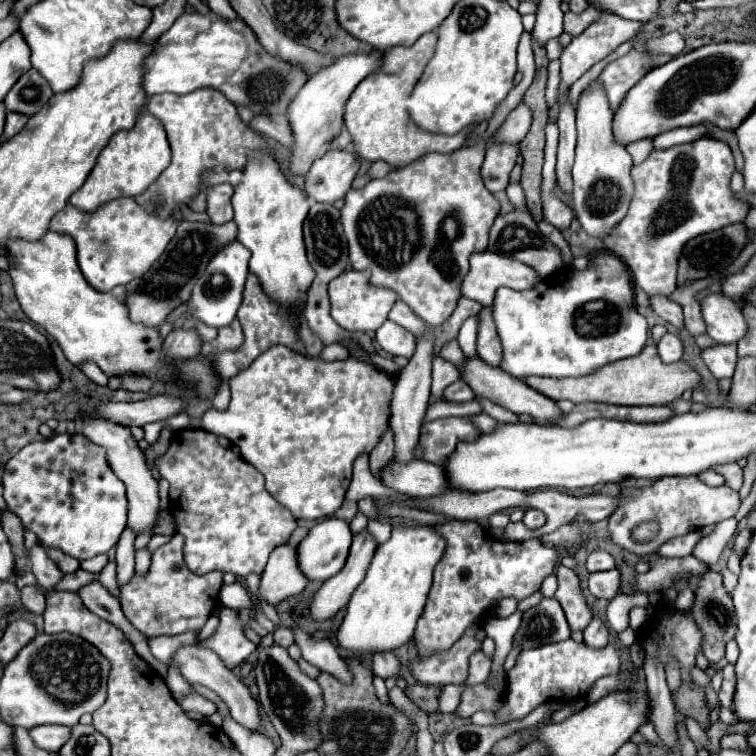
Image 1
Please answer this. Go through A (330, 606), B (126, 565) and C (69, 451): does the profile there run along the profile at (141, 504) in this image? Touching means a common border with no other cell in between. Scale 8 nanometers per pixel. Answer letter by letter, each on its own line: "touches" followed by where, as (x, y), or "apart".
A: apart
B: touches (131, 530)
C: touches (112, 470)

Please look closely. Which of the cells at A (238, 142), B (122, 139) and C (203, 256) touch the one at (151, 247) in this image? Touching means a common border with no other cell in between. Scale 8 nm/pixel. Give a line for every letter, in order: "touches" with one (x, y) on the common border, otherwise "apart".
A: touches (149, 210)
B: touches (98, 205)
C: touches (159, 256)

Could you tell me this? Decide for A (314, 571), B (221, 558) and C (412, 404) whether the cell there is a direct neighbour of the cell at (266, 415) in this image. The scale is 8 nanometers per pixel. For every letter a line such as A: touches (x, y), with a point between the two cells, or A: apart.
A: touches (324, 518)
B: touches (265, 486)
C: touches (392, 392)

